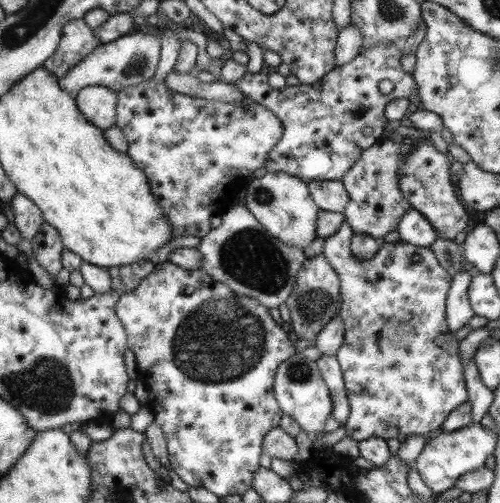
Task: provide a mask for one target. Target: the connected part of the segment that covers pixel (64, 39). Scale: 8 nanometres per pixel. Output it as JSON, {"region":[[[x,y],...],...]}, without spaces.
{"region":[[[80,18],[69,20],[62,27],[56,51],[43,63],[56,79],[66,76],[88,53],[99,46],[92,29]]]}

